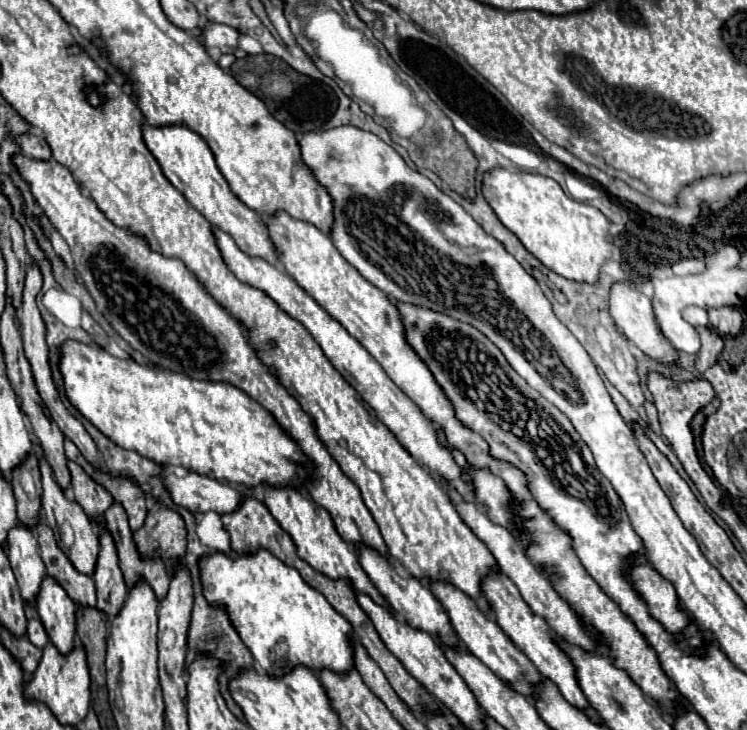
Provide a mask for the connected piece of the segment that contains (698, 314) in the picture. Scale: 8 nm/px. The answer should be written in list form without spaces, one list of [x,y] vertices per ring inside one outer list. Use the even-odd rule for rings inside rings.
[[[687,307],[687,309],[683,309],[683,319],[689,321],[691,325],[707,327],[707,313],[701,307]]]

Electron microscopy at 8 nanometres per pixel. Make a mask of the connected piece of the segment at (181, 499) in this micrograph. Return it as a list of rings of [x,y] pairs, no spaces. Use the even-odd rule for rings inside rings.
[[[189,471],[187,477],[179,479],[171,473],[165,475],[165,485],[173,497],[173,501],[191,513],[233,513],[239,509],[243,501],[243,493],[239,489],[229,487],[227,483],[209,479],[205,475]]]

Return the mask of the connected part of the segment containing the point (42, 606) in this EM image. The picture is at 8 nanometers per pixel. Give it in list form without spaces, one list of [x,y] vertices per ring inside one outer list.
[[[45,575],[41,581],[41,589],[35,601],[51,643],[61,653],[69,653],[75,645],[75,603],[49,575]]]

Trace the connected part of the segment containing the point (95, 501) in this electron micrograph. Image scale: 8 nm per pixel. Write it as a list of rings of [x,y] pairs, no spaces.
[[[67,461],[67,467],[71,473],[71,489],[73,489],[75,501],[85,509],[85,513],[97,525],[103,519],[105,509],[111,507],[113,497],[109,497],[109,491],[103,485],[99,485],[97,481],[93,481],[83,471],[83,467],[79,467],[75,461]]]

